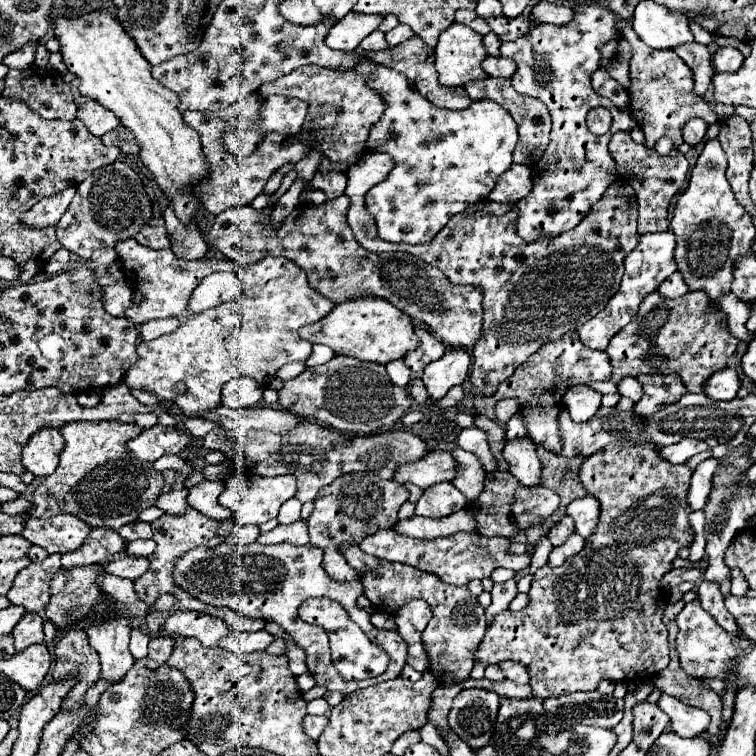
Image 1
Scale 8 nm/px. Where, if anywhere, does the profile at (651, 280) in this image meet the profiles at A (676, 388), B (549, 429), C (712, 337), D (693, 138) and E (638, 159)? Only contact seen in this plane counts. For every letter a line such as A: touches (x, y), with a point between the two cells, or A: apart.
A: apart
B: touches (586, 345)
C: touches (632, 319)
D: apart
E: touches (654, 232)

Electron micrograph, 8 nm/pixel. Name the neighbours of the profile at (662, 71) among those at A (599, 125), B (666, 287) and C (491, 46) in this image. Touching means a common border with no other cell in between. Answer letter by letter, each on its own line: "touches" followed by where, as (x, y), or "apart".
A: apart
B: apart
C: apart

